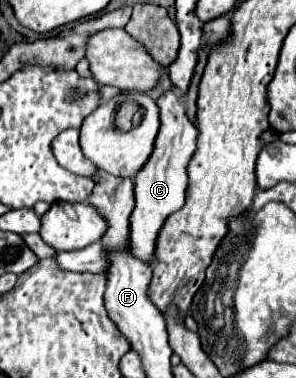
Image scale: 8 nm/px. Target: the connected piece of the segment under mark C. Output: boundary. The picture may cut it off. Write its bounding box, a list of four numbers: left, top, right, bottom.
[130,89,196,263]

